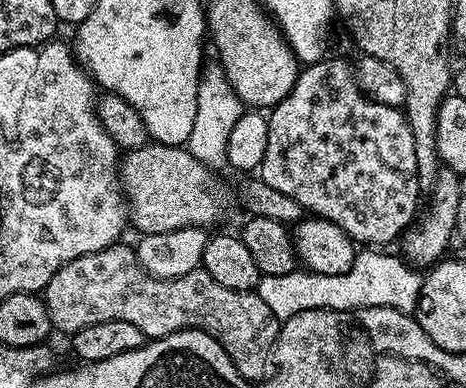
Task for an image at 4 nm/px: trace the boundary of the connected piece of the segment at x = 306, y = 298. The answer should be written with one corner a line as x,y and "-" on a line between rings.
375,248
358,251
347,274
325,275
298,268
291,274
262,276
255,290
279,322
289,320
303,310
313,309
349,312
351,309
383,306
414,313
421,297
422,275
400,255
397,257
385,252
388,251

